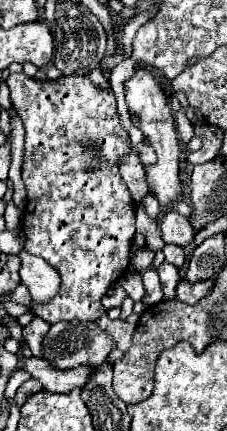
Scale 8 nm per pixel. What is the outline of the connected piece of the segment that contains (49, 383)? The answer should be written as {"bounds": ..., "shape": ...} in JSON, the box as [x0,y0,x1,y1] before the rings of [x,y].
{"bounds":[24,358,96,394],"shape":[[[26,358],[24,370],[30,372],[32,378],[40,380],[44,384],[44,390],[58,392],[58,394],[72,392],[72,388],[82,388],[88,382],[88,378],[96,372],[94,366],[58,370],[54,364],[40,358]]]}

